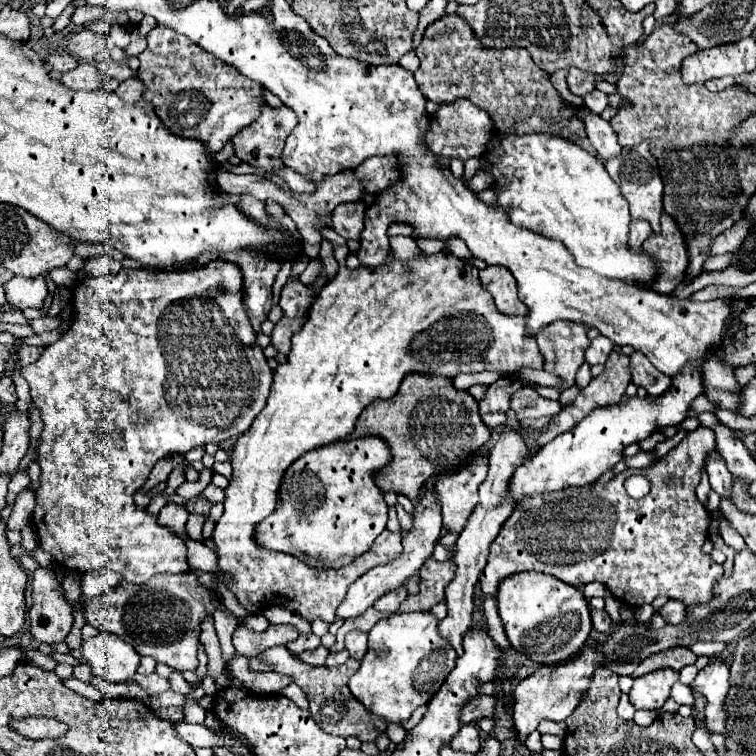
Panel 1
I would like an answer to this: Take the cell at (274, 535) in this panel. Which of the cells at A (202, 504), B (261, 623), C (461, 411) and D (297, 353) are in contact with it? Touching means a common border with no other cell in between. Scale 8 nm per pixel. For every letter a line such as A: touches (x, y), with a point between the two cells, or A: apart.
A: apart
B: apart
C: touches (387, 464)
D: touches (278, 505)

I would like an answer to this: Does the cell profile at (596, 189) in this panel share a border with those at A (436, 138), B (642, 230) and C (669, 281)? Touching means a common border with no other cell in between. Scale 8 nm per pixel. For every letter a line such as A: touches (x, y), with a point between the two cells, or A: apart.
A: touches (488, 143)
B: touches (628, 238)
C: touches (654, 258)

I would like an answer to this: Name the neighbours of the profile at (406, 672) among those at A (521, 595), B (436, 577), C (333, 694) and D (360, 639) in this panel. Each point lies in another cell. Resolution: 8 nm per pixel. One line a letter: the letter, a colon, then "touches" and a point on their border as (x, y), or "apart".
A: apart
B: touches (413, 611)
C: touches (360, 701)
D: touches (367, 646)

